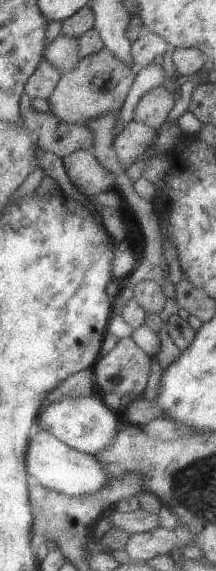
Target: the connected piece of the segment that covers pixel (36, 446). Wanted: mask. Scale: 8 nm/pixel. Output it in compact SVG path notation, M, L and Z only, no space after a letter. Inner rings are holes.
M35 430L27 450L27 463L28 472L34 481L70 496L98 493L112 478L94 455L68 446L48 430Z

